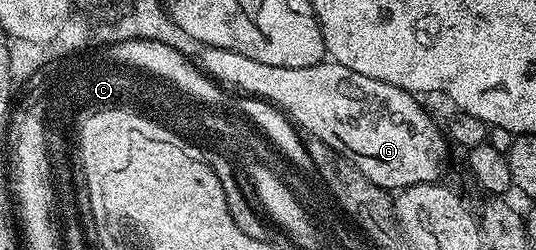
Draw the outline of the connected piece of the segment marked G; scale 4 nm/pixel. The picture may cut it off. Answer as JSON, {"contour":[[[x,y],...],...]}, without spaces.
{"contour":[[[206,46],[202,48],[202,57],[202,70],[216,83],[278,108],[300,132],[316,135],[329,145],[329,149],[344,155],[358,171],[369,177],[369,181],[373,181],[373,185],[384,187],[389,193],[398,193],[414,183],[437,183],[444,178],[443,162],[447,159],[448,140],[445,135],[443,140],[438,125],[412,92],[389,85],[389,81],[377,81],[377,77],[364,77],[354,69],[345,69],[345,65],[330,61],[308,67],[261,65],[261,61],[253,61],[253,57],[245,57],[242,53]]]}

